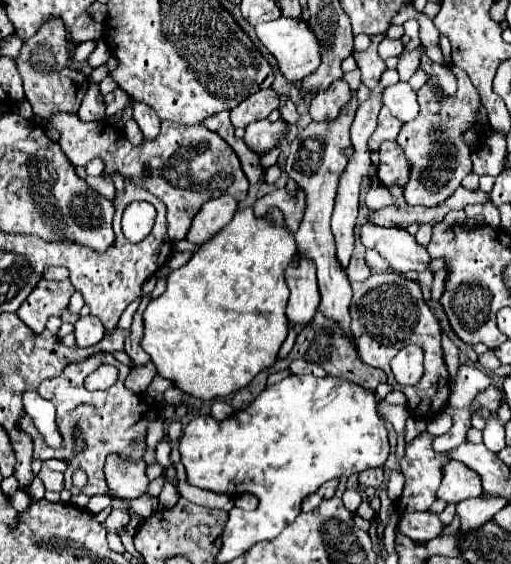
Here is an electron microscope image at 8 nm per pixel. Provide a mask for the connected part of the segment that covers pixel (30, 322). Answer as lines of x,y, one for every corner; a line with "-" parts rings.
41,279
33,293
23,301
21,309
17,309
17,315
29,329
33,329
33,333
39,335
49,317
61,317
73,293
75,289
69,279
61,283

